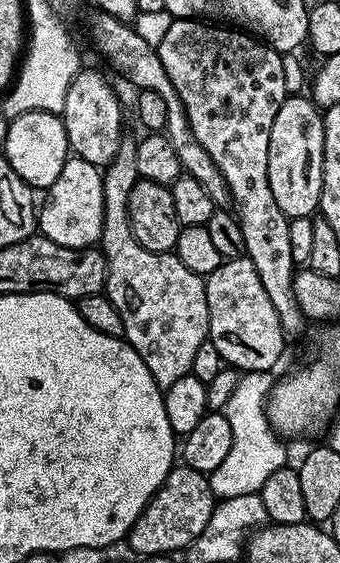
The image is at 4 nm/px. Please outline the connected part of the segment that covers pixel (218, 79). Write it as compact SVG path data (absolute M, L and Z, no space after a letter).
M173 19L170 24L161 35L161 43L156 44L163 69L167 69L167 77L171 77L171 85L175 85L179 101L183 101L195 141L199 141L199 145L211 153L211 161L215 161L219 173L223 173L223 181L227 181L231 203L243 229L245 255L255 265L255 273L259 273L259 281L263 281L263 289L267 289L267 297L271 297L271 305L275 305L275 313L279 313L281 328L286 336L293 337L307 326L307 320L295 302L293 292L295 264L287 234L289 218L283 209L279 209L279 201L275 201L275 193L271 193L271 181L267 177L271 121L275 121L275 113L279 113L279 105L283 105L287 97L282 52L260 38L229 25L201 19Z

